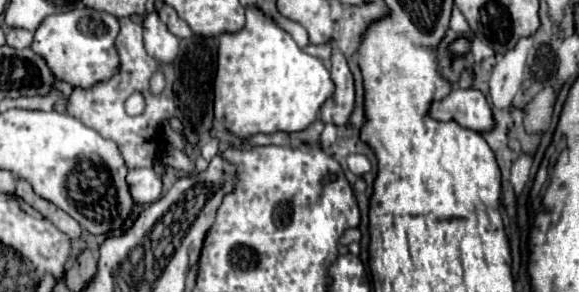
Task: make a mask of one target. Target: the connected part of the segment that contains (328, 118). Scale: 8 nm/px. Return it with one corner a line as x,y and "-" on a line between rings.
335,45
331,51
331,77
335,91
333,97
329,97
325,105
321,105
321,121
333,125
345,125
355,105
355,87
347,61

